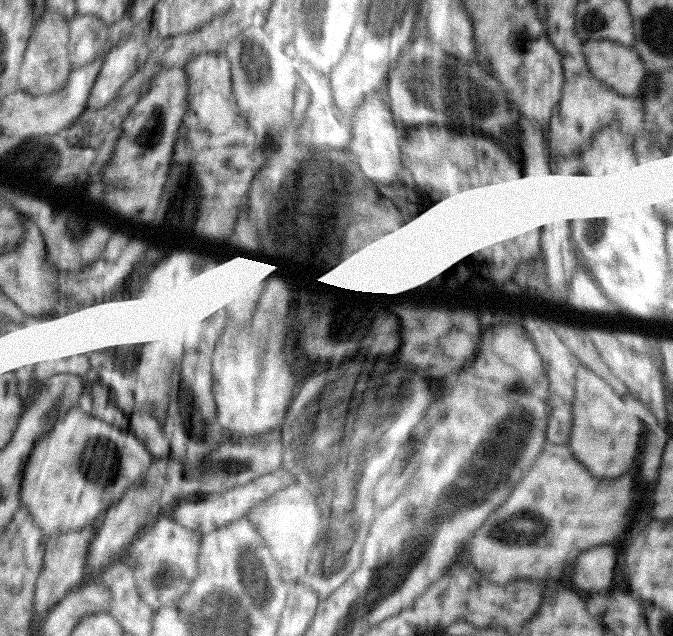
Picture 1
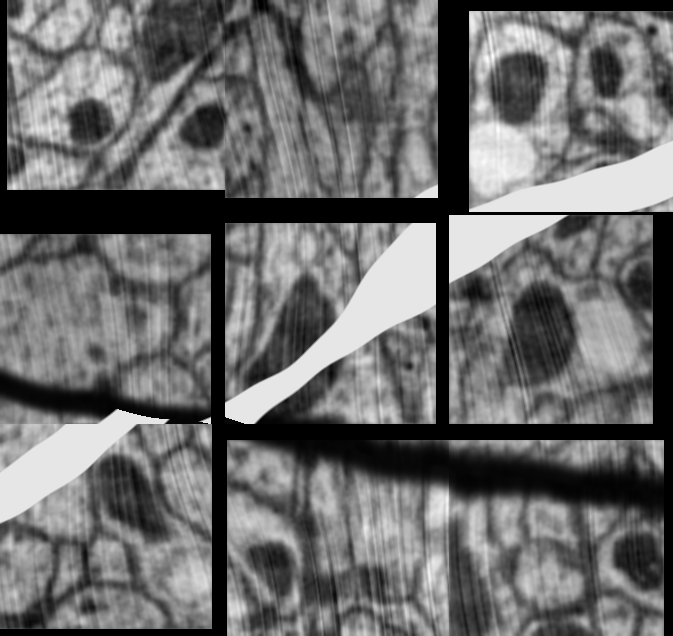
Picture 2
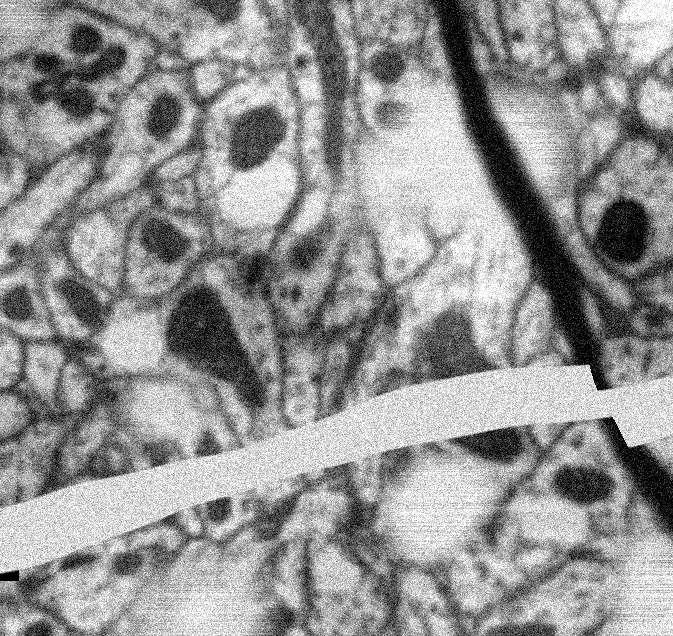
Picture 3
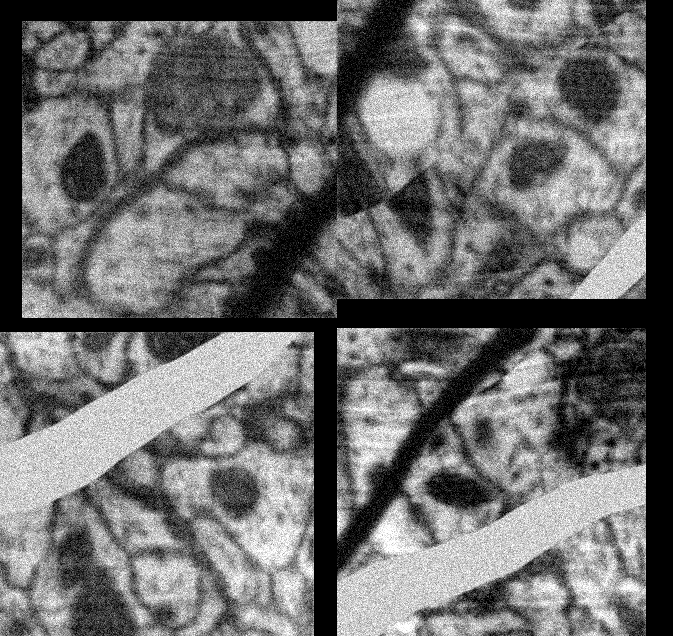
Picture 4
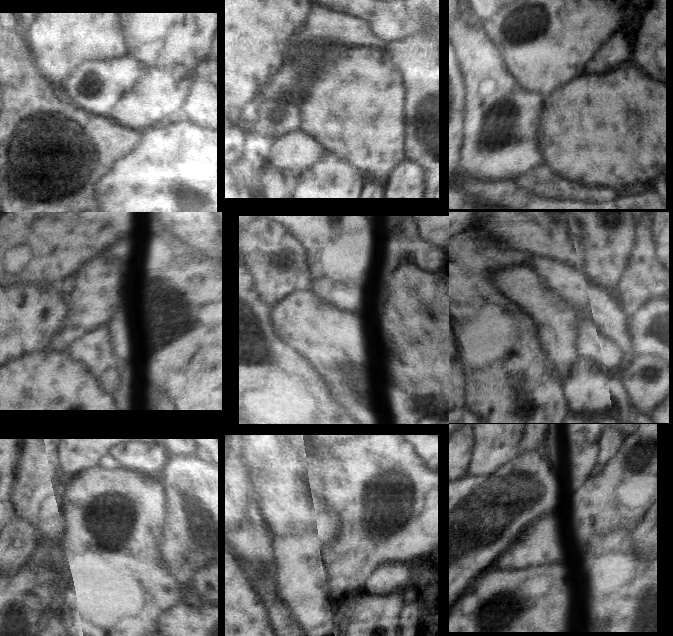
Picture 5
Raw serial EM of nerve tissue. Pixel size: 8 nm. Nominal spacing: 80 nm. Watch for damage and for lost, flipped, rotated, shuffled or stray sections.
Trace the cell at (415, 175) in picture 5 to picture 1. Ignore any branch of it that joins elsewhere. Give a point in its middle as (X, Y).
(593, 568)

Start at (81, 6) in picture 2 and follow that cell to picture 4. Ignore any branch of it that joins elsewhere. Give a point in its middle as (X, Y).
(71, 51)

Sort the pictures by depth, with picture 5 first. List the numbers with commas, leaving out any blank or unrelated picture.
5, 2, 3, 4, 1

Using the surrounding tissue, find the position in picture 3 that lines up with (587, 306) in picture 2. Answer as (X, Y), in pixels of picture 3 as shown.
(149, 315)

